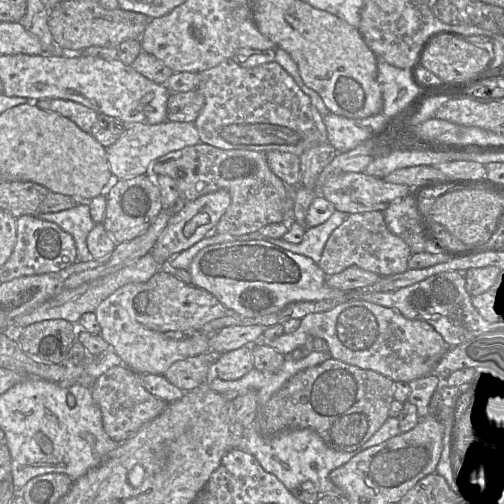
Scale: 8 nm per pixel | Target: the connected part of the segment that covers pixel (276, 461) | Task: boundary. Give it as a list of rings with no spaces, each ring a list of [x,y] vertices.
[[[388,417],[378,431],[358,449],[352,452],[338,452],[329,448],[321,437],[310,429],[291,430],[272,437],[263,437],[257,430],[257,424],[253,422],[245,427],[242,445],[239,449],[252,454],[261,467],[266,472],[273,474],[289,491],[299,488],[306,481],[311,481],[316,492],[342,497],[345,501],[340,489],[330,480],[330,473],[345,465],[359,453],[400,433],[398,418]]]

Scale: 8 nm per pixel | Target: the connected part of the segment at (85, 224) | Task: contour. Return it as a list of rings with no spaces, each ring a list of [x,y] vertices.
[[[80,203],[75,207],[56,212],[38,214],[42,220],[53,222],[65,232],[72,235],[77,249],[77,262],[89,262],[94,260],[87,245],[87,236],[96,223],[90,214],[88,203]]]

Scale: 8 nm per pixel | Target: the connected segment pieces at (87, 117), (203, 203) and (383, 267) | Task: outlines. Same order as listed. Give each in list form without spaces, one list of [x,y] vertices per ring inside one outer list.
[[[39,99],[35,104],[42,110],[57,112],[70,119],[85,132],[90,132],[98,116],[93,109],[71,100]]]
[[[220,189],[179,206],[173,212],[166,228],[151,249],[150,253],[153,258],[162,265],[166,261],[170,261],[175,255],[201,241],[218,224],[230,204],[230,193],[226,189]]]
[[[381,211],[353,213],[331,233],[318,266],[326,275],[357,266],[379,276],[389,276],[405,272],[411,254],[405,241],[388,229]]]

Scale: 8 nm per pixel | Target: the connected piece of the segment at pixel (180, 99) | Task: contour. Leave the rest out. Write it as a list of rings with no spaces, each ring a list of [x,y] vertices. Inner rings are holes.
[[[197,90],[171,93],[167,101],[167,120],[193,123],[204,104],[204,96]]]

